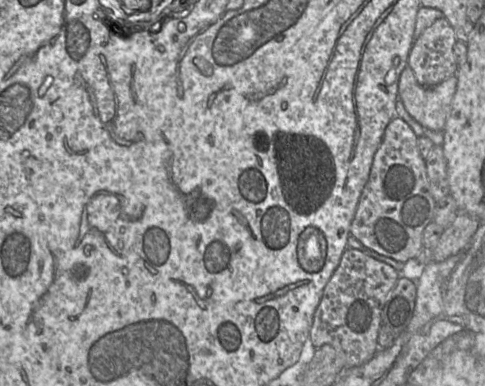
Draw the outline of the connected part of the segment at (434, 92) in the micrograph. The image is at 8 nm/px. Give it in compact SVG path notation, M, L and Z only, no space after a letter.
M406 66L399 78L398 98L418 124L435 132L443 132L456 88L456 76L434 87L422 87L411 68Z

